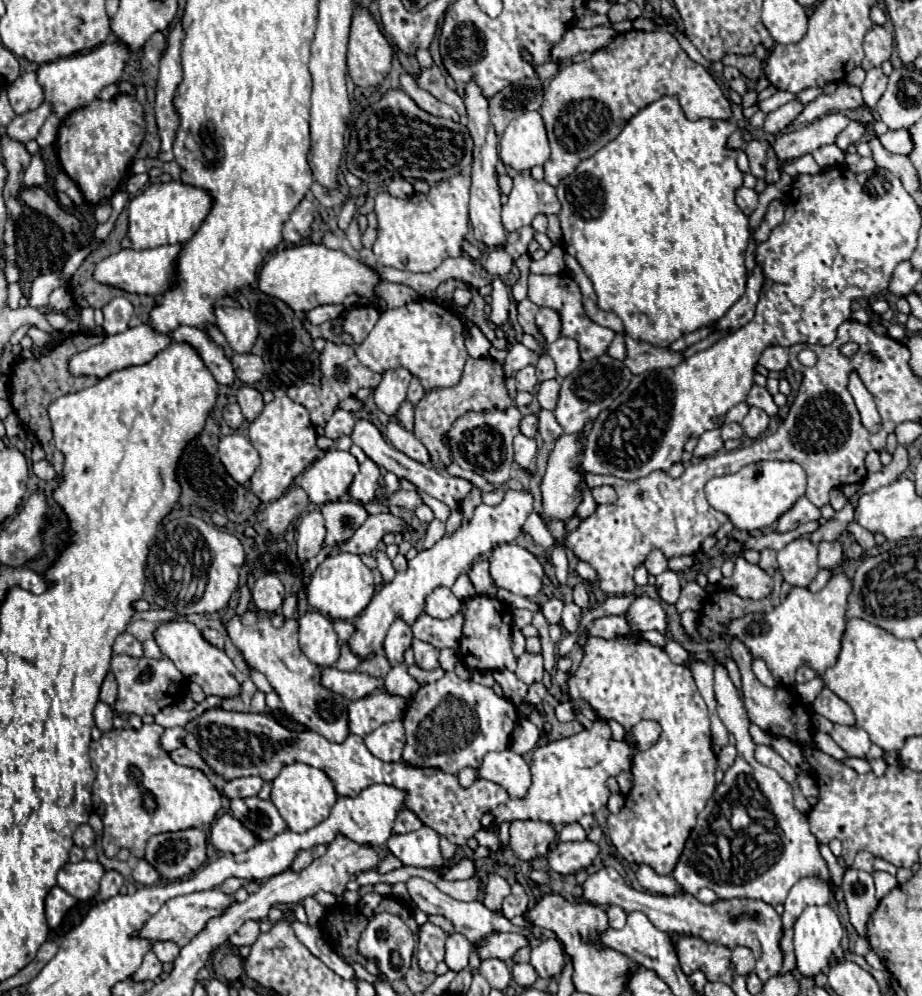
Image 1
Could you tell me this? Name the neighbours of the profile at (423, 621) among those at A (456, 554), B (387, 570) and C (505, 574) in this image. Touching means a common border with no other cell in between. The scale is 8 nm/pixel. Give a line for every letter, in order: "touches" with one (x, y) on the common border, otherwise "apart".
A: touches (417, 618)
B: apart
C: apart

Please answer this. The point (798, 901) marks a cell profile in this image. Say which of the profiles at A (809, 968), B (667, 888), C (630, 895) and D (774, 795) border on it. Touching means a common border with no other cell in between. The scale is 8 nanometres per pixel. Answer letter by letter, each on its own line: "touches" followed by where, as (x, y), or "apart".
A: touches (803, 910)
B: apart
C: touches (782, 923)
D: touches (802, 878)

